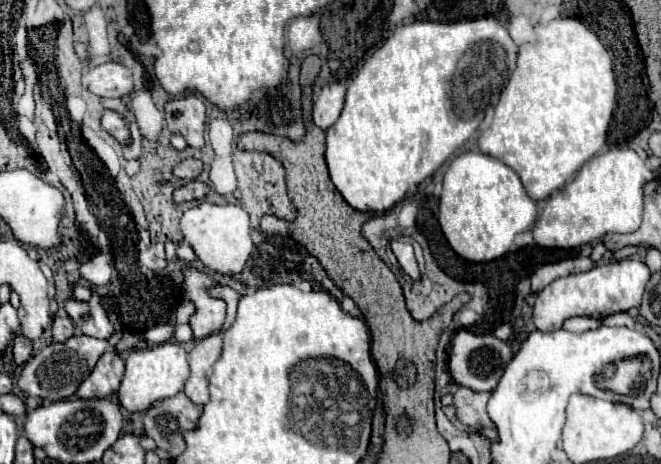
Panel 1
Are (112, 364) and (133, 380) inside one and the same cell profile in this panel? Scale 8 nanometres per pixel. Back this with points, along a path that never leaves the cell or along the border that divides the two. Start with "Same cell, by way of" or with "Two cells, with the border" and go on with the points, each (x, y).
Two cells, with the border (115, 397), (117, 390), (121, 385), (121, 380), (123, 379), (125, 373), (125, 356)

